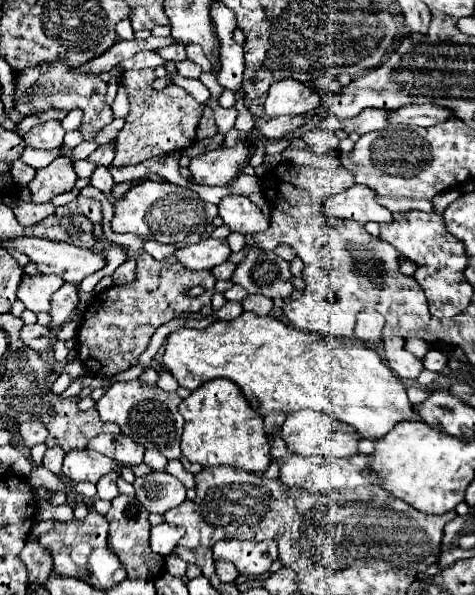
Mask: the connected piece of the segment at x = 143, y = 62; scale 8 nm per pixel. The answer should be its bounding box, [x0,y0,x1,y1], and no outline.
[119,52,165,72]

